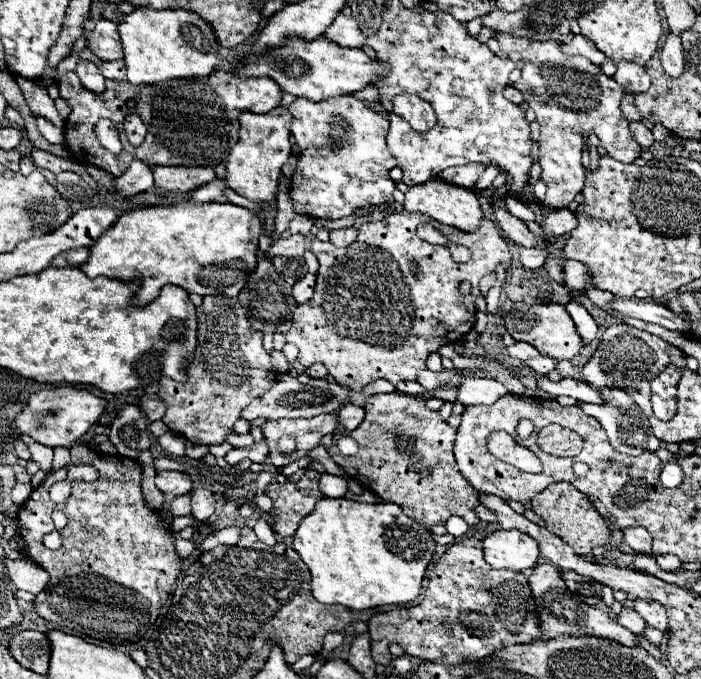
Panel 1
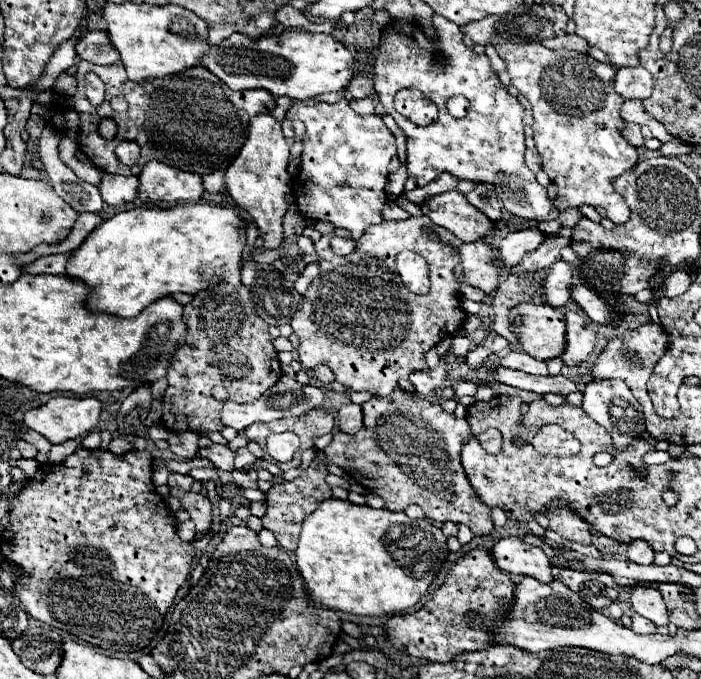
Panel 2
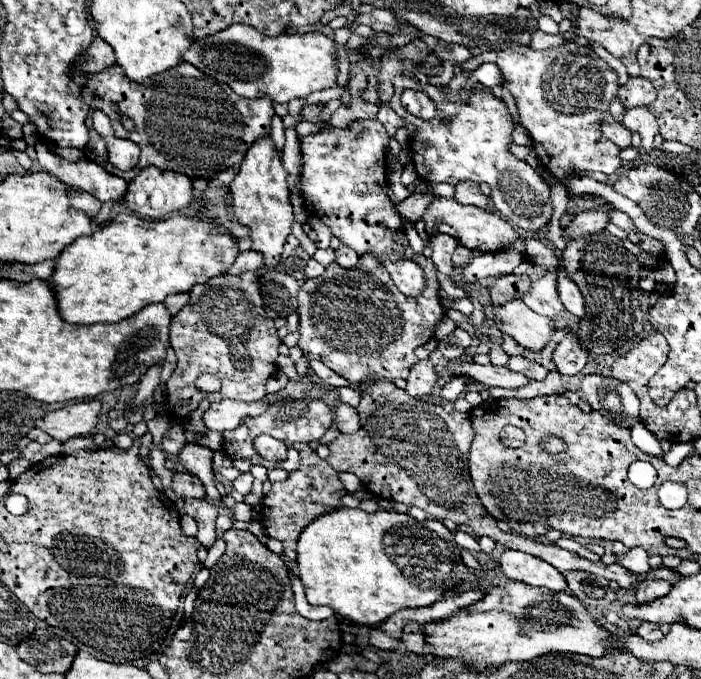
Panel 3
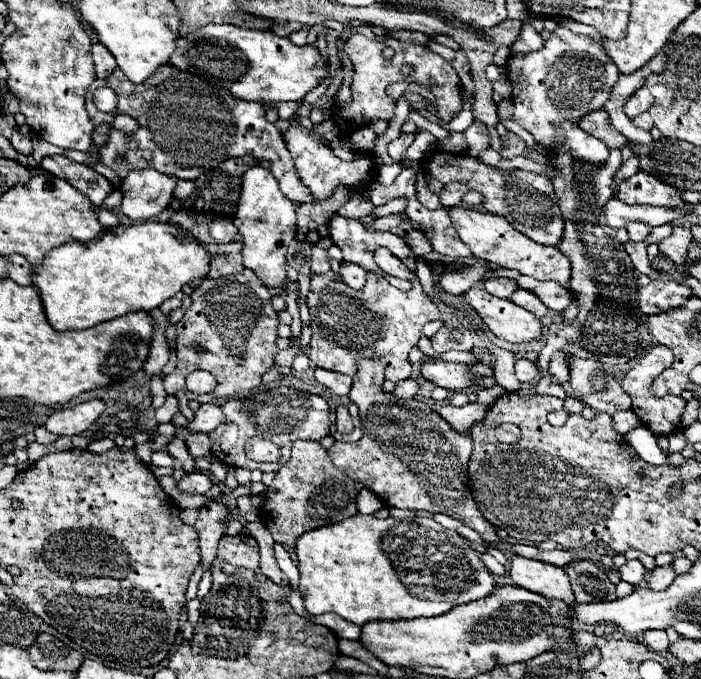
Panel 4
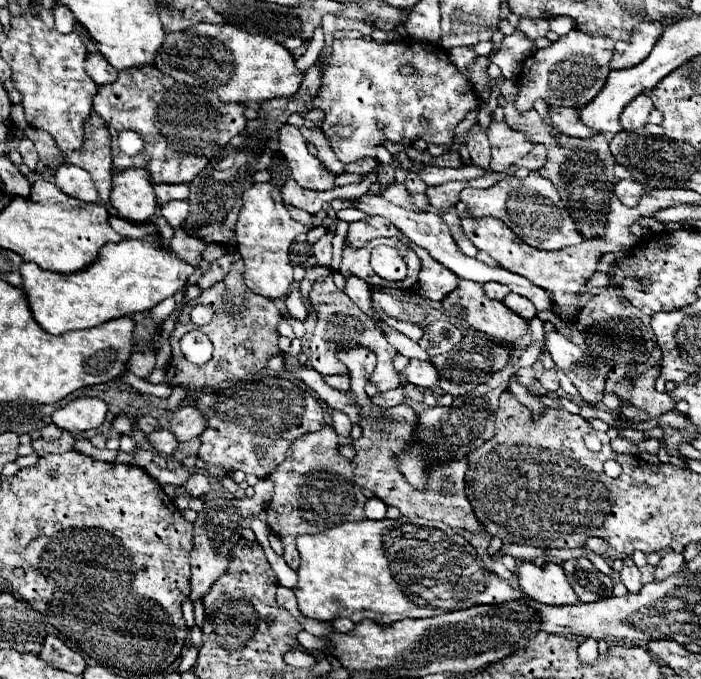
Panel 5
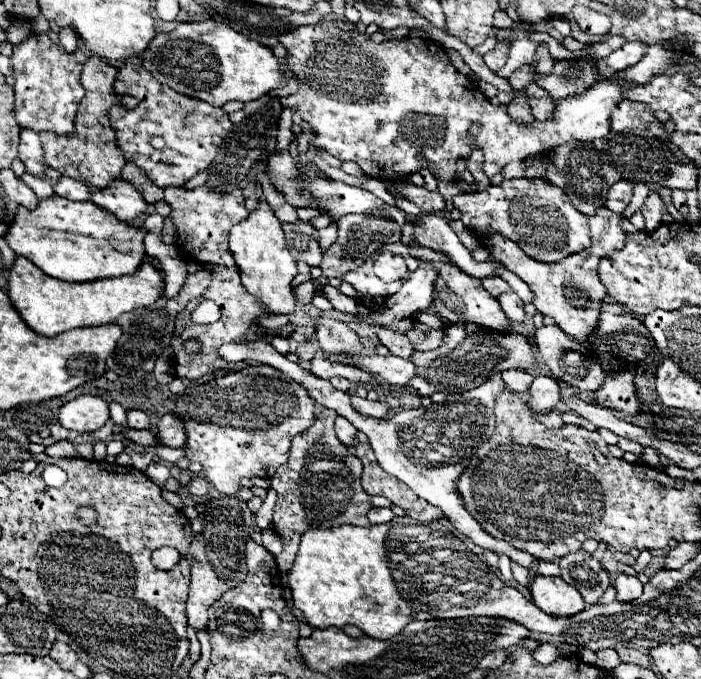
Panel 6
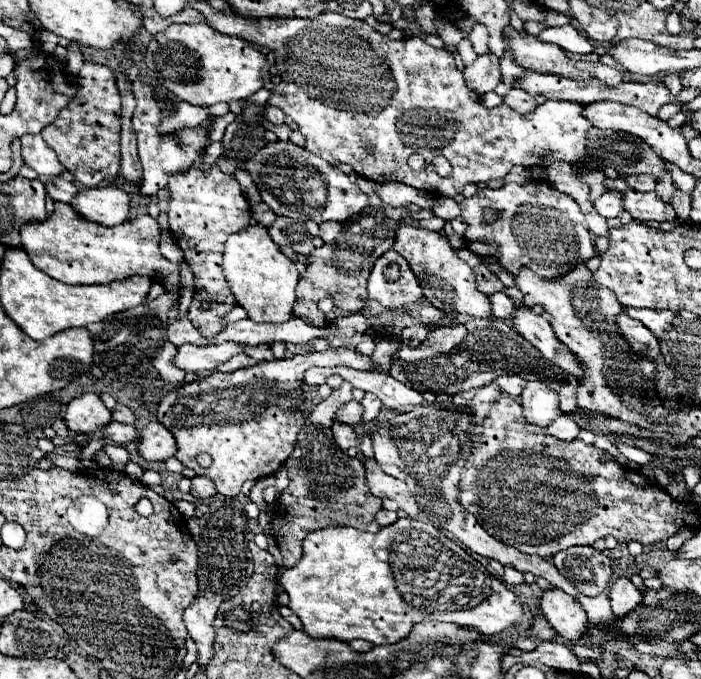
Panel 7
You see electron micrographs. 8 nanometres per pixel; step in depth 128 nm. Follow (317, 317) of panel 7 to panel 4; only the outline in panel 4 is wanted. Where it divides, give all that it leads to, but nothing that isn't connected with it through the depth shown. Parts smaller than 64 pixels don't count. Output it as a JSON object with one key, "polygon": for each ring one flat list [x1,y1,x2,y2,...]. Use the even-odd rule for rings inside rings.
{"polygon":[[360,360,358,372,354,376,352,390,348,398,360,408,360,420,366,426,366,432,358,442,334,442,328,450,332,464,346,472,352,480,362,482,368,490,372,490,384,504,408,510,426,510,430,514,442,512,448,514,472,530,480,534,480,538,488,544,504,544,512,548,512,552,524,558,536,558,540,562,554,564,564,568,580,560,580,556,572,550,550,550,544,552,538,546,512,544,500,540,496,528,484,520,478,510,472,492,468,488,468,460,472,454,472,436,460,434,448,422,432,410,428,404,420,400,404,400,384,392,384,366,376,360]]}

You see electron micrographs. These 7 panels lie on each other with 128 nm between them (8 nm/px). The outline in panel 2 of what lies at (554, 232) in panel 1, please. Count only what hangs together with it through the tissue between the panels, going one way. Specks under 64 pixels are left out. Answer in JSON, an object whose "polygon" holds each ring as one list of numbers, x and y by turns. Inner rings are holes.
{"polygon":[[568,208,568,210,562,210,560,212,560,224,562,226,566,226,566,228,574,228,574,224,578,222,578,218,580,218,582,214,580,214,580,210,578,208],[526,228,526,230,512,232,500,242,498,260,504,262,506,266,514,266,524,258,524,254,536,250,544,240,546,240,546,234,540,232,538,228]]}

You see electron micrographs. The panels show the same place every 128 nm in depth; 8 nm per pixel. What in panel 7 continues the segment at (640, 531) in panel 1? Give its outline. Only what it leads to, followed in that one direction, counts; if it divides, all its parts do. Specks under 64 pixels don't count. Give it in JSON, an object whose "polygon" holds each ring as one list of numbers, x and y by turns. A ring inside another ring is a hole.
{"polygon":[[618,578,610,588,610,600,612,600,614,614,626,616,636,608,636,604,640,604,642,594,628,578]]}

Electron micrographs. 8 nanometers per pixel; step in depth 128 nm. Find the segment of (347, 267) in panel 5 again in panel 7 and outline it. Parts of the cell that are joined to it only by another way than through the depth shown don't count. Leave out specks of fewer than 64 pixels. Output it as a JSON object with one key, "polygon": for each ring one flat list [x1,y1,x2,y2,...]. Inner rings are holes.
{"polygon":[[388,250,386,254,382,254,382,256,378,258,378,262,374,264,374,268,372,268,372,272,370,272,366,290,368,290,368,296,370,296,372,300,378,300,384,308,390,308,390,310,392,310,392,308,408,308,408,310,410,310,410,316,418,318,418,320,424,322,426,326,448,326,448,324,452,324,452,320,456,318,456,316,450,316,450,314,446,316,444,312,438,312,430,302,426,302,426,298,424,298,422,292,420,292,420,284,418,284,414,272,408,268,406,260,404,260,398,252,394,252,394,250],[392,260,402,266,402,274,400,274,398,284,388,284,388,282,384,280,384,276,382,276,384,264,388,264,388,262,392,262]]}

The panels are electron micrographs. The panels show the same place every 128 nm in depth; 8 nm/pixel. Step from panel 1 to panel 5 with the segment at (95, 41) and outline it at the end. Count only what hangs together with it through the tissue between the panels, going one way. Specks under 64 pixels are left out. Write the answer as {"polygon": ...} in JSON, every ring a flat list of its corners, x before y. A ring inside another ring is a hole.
{"polygon":[[98,52,96,54,88,54,86,72,98,86,114,82,118,78,118,72,112,68,112,64,108,64,108,60,104,60,104,56,100,56]]}

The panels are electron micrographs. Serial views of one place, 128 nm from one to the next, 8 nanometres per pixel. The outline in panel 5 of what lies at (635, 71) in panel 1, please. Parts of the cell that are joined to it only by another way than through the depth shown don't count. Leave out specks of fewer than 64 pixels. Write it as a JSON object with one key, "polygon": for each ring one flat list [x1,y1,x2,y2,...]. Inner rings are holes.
{"polygon":[[646,94,636,96,620,114,620,122,624,124,624,130,638,130,640,126,644,126,650,110,652,110,652,100]]}

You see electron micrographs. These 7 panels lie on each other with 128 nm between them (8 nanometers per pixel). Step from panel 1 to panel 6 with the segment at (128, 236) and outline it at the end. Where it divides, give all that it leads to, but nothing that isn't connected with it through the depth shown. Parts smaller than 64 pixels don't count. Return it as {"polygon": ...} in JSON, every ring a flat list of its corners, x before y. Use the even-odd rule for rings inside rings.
{"polygon":[[18,256,8,280,8,296,14,308,20,312,22,320,42,336,56,336,64,330,80,328,80,326,100,326,114,322,116,316,124,312,132,312,136,308,144,308,154,304,164,294,164,276,162,272,150,264,142,262,140,270,130,276,120,278,104,278,92,282,60,282,44,274,30,260]]}

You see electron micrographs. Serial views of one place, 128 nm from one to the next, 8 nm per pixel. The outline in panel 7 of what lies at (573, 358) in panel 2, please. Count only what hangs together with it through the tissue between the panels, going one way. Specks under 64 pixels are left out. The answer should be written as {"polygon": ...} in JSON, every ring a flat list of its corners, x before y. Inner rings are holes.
{"polygon":[[540,380,528,382,520,396,520,404,524,408,526,422,538,424,542,428,552,424,556,416,562,414,558,402,560,402,558,394,548,384,540,384]]}

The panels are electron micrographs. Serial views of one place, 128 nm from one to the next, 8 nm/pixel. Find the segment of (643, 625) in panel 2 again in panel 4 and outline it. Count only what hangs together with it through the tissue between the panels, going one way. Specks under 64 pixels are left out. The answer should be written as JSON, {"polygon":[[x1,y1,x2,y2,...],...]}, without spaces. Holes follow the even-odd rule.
{"polygon":[[656,630,656,632,644,632,644,644,650,650,660,652,660,650,668,648,668,636,666,636,666,632,660,632,660,630]]}

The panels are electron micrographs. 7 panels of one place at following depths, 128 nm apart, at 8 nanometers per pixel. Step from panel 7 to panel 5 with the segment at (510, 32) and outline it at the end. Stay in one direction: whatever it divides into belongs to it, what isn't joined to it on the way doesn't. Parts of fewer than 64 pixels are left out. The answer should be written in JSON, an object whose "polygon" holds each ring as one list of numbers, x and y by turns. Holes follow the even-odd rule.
{"polygon":[[660,18,660,20,650,20,650,22,640,22,628,42,618,42,616,52,614,52,614,70,622,68,632,68,640,64,642,60,648,58,652,48,656,46,656,40,660,38,660,32,670,24,670,20]]}

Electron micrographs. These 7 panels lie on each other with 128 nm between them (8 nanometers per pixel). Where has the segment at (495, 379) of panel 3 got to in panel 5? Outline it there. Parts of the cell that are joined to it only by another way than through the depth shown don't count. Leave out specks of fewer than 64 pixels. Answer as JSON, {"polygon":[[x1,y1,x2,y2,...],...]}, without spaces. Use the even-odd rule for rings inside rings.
{"polygon":[[410,360,410,366,402,372,402,376,410,384,416,384,416,386,422,386,422,388,436,386,438,380,440,380,438,368,432,362,420,362,420,360]]}

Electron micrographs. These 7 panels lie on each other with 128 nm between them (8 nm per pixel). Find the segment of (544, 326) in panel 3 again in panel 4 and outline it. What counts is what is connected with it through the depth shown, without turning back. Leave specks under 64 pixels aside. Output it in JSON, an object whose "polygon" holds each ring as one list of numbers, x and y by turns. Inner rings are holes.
{"polygon":[[470,288,464,298,480,314,490,332,502,340,528,344,544,334,544,326,538,316,532,316,526,308,518,308,518,304,512,304,510,300,494,298,484,288]]}

